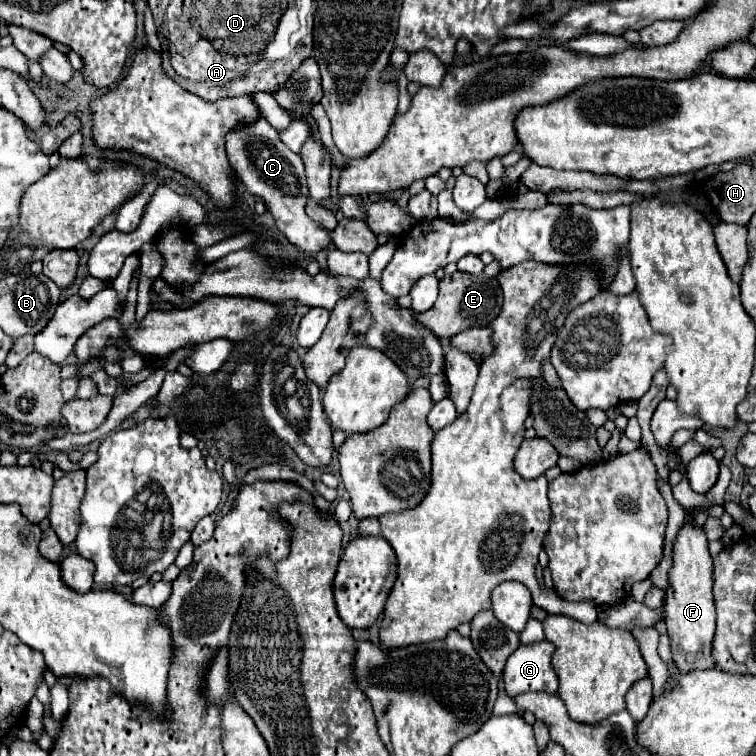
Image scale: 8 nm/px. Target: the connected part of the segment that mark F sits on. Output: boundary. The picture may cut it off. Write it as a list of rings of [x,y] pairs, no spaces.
[[[695,508],[685,510],[685,522],[679,528],[673,544],[673,564],[667,576],[665,596],[665,624],[671,638],[673,660],[681,672],[695,668],[715,668],[711,656],[715,632],[715,602],[713,602],[713,558],[707,550],[707,536],[703,526],[693,524]]]

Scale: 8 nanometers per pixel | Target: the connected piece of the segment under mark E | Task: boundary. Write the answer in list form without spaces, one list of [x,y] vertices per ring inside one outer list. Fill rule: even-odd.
[[[455,272],[451,276],[445,276],[439,282],[439,298],[435,306],[423,314],[417,314],[417,320],[435,332],[439,338],[451,338],[461,330],[473,328],[473,326],[487,326],[491,324],[503,306],[503,292],[501,286],[495,278],[487,278],[485,274],[465,274],[465,272]]]

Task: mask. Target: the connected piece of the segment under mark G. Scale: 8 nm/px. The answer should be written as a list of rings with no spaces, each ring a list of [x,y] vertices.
[[[543,640],[531,646],[519,646],[509,656],[503,676],[507,696],[515,698],[525,692],[557,692],[559,680],[551,666],[553,648],[551,642]]]

